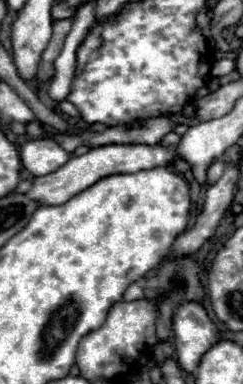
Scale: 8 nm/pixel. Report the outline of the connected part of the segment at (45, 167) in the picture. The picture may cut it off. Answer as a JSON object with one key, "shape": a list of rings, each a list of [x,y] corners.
{"shape":[[[51,137],[33,139],[33,141],[27,141],[27,143],[21,147],[23,167],[25,167],[33,177],[41,177],[41,175],[53,173],[53,171],[59,169],[67,159],[69,159],[69,153],[67,153],[61,145],[57,145]]]}

